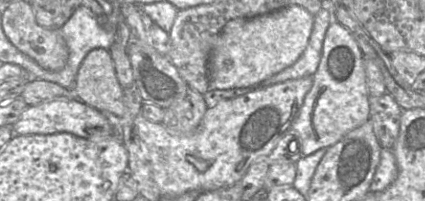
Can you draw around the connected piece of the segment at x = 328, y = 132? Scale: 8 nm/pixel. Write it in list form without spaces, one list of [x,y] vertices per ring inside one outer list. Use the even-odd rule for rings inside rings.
[[[339,22],[329,25],[323,43],[322,57],[313,76],[313,84],[292,124],[303,156],[329,148],[350,131],[370,118],[369,92],[364,67],[364,54],[352,34]]]

